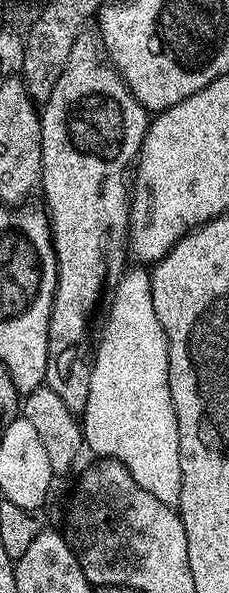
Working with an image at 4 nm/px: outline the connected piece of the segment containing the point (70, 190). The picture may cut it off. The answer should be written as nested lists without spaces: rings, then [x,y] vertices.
[[[82,34],[78,37],[71,49],[69,64],[63,70],[62,76],[55,82],[49,100],[40,109],[41,130],[45,133],[45,143],[41,154],[41,179],[39,181],[39,188],[40,191],[45,191],[46,205],[44,204],[44,207],[47,209],[49,223],[53,229],[53,249],[57,255],[57,285],[55,286],[55,298],[51,306],[49,329],[47,330],[47,350],[49,351],[49,357],[47,358],[44,385],[51,390],[55,390],[55,394],[59,394],[59,398],[62,399],[63,406],[67,406],[67,410],[71,410],[74,414],[84,413],[85,407],[87,406],[87,394],[91,390],[91,374],[93,373],[93,358],[95,352],[91,347],[91,340],[89,344],[89,315],[92,314],[93,307],[96,306],[97,299],[101,296],[101,283],[104,282],[105,275],[109,272],[109,231],[112,228],[123,227],[128,220],[130,223],[131,184],[130,181],[129,184],[125,181],[125,171],[128,168],[130,171],[131,165],[136,161],[151,119],[150,113],[135,99],[132,90],[125,85],[125,81],[117,73],[117,69],[107,63],[98,41],[94,37],[93,40],[89,37],[89,34]]]

